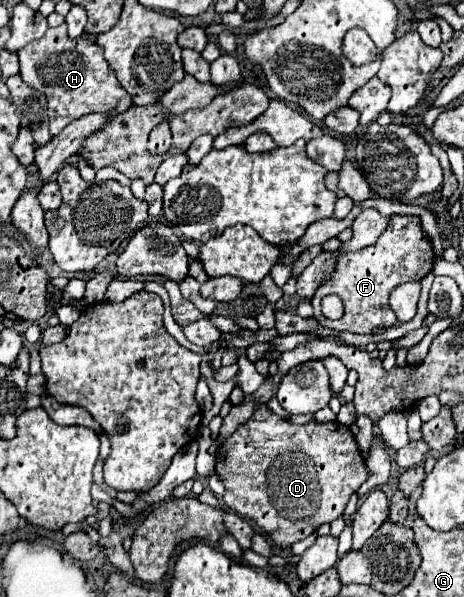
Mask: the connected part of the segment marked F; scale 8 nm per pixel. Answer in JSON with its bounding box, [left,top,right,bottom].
[312,216,434,334]

